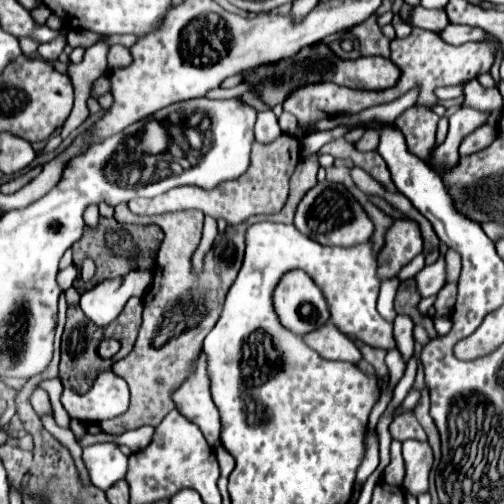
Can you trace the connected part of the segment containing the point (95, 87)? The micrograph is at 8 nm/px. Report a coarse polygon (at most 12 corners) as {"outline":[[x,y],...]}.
{"outline":[[104,74],[92,84],[90,98],[110,92],[110,76]]}

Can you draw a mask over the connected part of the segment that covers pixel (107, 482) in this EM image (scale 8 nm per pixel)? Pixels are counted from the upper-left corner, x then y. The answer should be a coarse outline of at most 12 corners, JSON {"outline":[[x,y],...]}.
{"outline":[[116,444],[84,448],[92,484],[108,490],[126,478],[128,460]]}

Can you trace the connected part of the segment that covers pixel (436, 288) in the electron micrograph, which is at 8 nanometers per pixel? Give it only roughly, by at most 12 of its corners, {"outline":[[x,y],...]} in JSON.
{"outline":[[444,254],[414,276],[422,298],[446,284]]}

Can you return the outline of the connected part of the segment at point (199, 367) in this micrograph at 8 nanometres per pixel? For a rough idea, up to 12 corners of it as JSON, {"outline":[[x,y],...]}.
{"outline":[[204,352],[172,394],[176,408],[220,446],[220,412],[210,396]]}

